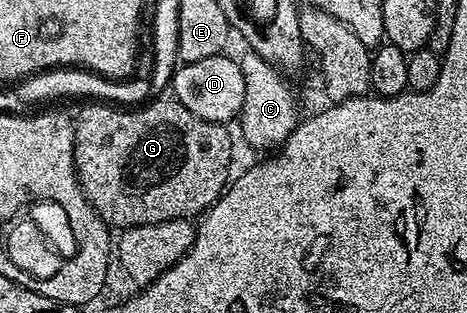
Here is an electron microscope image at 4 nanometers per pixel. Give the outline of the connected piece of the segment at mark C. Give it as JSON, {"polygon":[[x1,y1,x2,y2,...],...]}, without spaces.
{"polygon":[[245,51,245,56,239,57,240,69,246,78,246,102,242,102,242,110,238,117,240,132,244,135,244,140,252,148,272,148,268,150,279,150,290,138,290,134,298,123,296,116,296,96,292,93,292,88,287,84,285,73,281,72,270,62,266,62,257,52]]}

